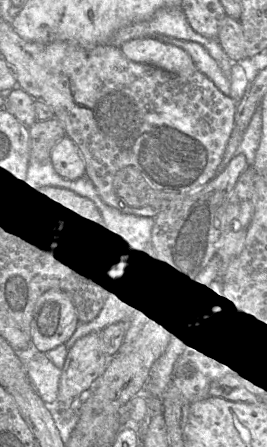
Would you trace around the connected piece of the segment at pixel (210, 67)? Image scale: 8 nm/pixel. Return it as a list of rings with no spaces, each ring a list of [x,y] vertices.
[[[155,36],[155,38],[183,49],[192,58],[198,71],[209,78],[213,84],[226,96],[230,96],[230,79],[221,70],[218,63],[199,43],[176,39],[170,36]]]

